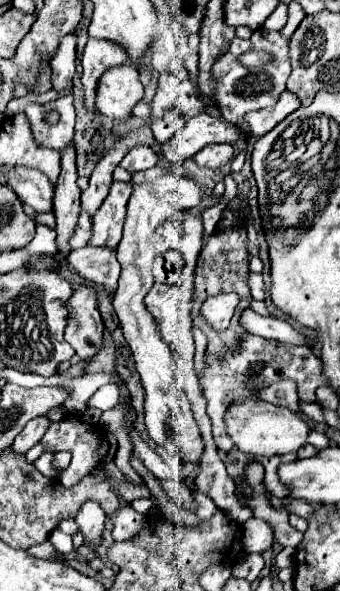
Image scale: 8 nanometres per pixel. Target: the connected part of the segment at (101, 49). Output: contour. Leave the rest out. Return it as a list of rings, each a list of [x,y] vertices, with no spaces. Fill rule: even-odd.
[[[90,39],[86,49],[84,49],[84,57],[82,57],[82,85],[84,85],[84,107],[92,113],[98,113],[94,107],[94,99],[96,99],[96,87],[100,77],[104,75],[104,71],[112,69],[112,67],[120,67],[128,61],[128,57],[120,51],[120,47],[112,47],[110,43],[98,41],[98,39]]]

